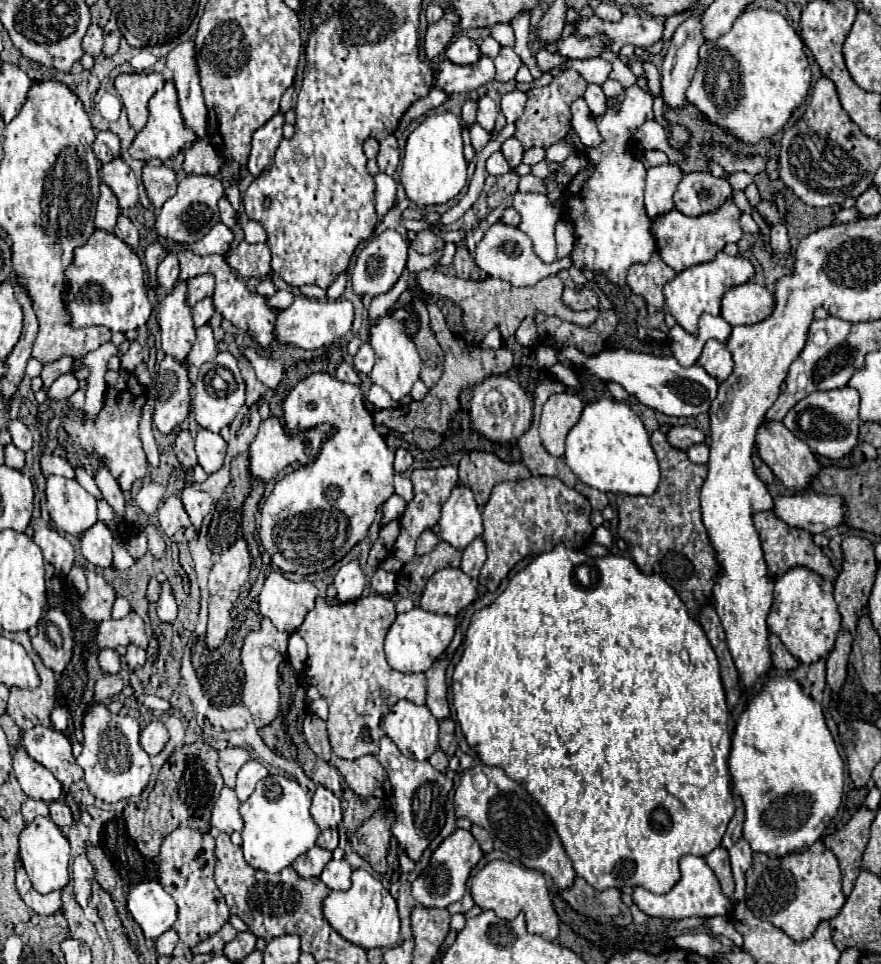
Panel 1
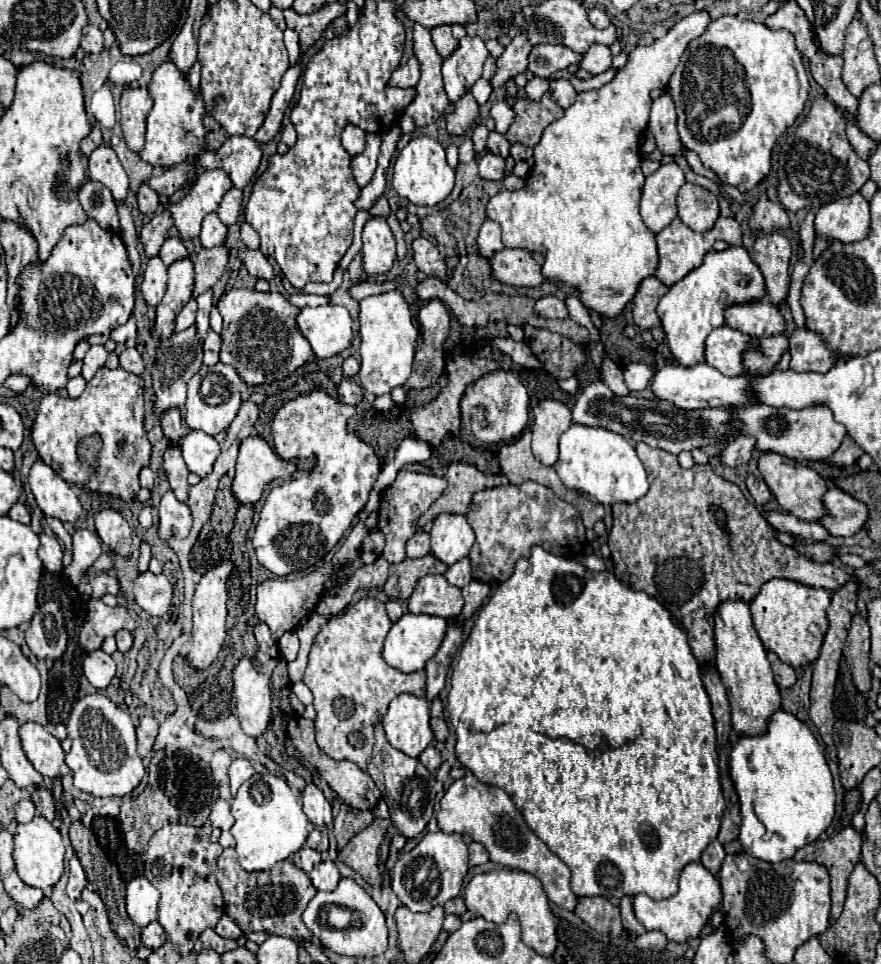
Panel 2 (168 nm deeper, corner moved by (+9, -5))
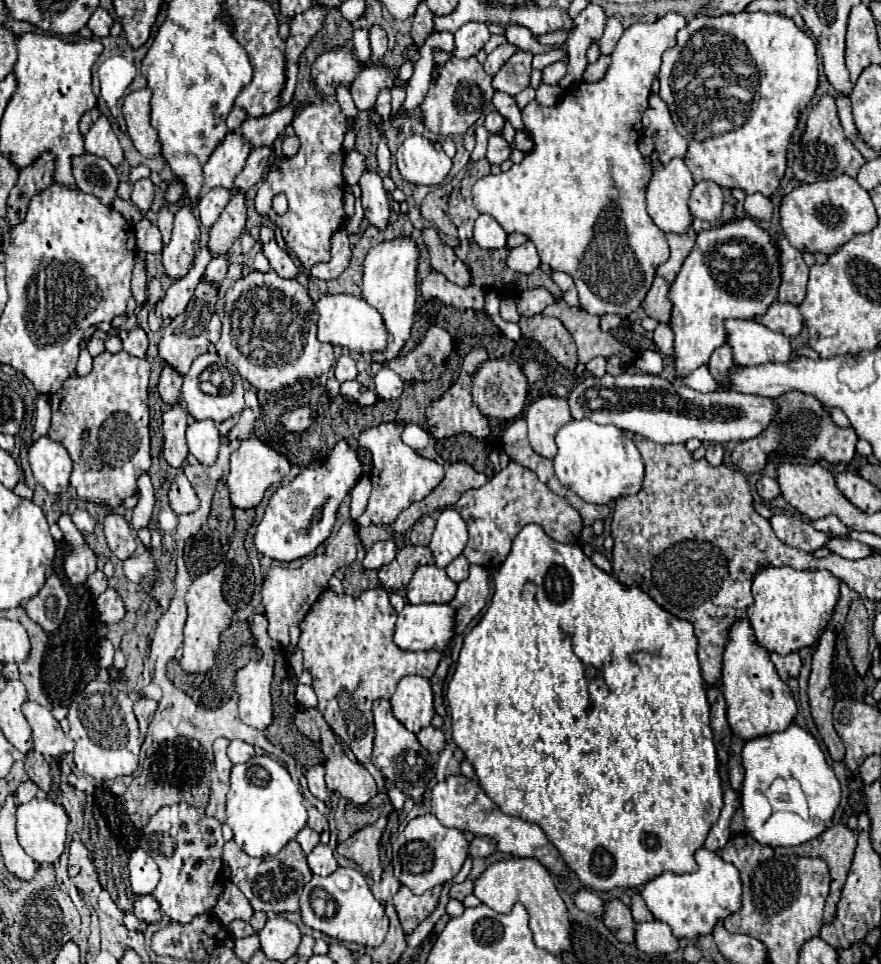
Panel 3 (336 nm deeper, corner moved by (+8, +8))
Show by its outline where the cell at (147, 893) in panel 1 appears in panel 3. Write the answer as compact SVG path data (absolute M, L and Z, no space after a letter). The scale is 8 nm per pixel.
M135 848L129 856L129 882L135 896L151 894L159 882L159 866L143 848Z

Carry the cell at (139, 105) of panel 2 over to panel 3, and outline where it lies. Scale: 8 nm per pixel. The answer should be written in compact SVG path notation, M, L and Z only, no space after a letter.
M149 88L131 92L123 102L123 116L135 148L143 156L155 158L161 154L161 142L157 130L149 124L149 102L151 102Z

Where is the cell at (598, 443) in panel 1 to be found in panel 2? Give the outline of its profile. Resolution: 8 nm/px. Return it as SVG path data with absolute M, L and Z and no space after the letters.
M574 423L560 437L560 457L554 465L562 483L590 501L612 505L618 501L634 503L648 493L648 479L642 461L630 441L604 427L586 427Z

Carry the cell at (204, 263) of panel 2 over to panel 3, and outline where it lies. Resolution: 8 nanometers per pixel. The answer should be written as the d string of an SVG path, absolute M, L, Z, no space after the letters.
M235 190L231 194L229 204L221 212L219 220L213 224L209 234L209 248L213 256L221 256L231 250L235 238L243 232L247 220L247 206L245 206L245 192Z

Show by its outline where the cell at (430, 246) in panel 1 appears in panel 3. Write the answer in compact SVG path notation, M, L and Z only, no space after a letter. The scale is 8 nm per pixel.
M435 228L423 230L423 240L427 244L433 270L441 272L449 282L453 282L457 286L469 286L471 284L469 266L455 254L455 250L451 246L441 242Z

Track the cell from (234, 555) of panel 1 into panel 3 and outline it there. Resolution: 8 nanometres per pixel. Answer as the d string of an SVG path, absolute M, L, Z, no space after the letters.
M219 564L207 574L201 574L199 578L195 578L185 596L187 622L185 622L185 638L183 638L183 656L179 662L185 672L207 672L213 666L215 652L219 648L219 636L231 624L233 610L229 608L229 604L225 602L221 594L223 576L225 576L225 566Z

